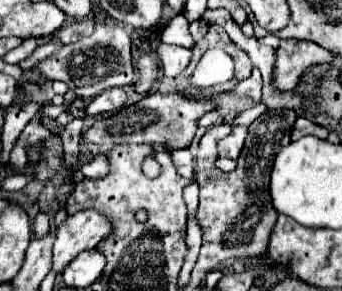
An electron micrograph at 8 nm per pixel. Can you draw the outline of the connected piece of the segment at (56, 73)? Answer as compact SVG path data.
M98 25L94 33L82 41L64 45L56 55L33 67L40 79L64 81L78 93L80 99L90 101L110 87L128 87L134 81L134 65L130 53L130 35L120 25Z

